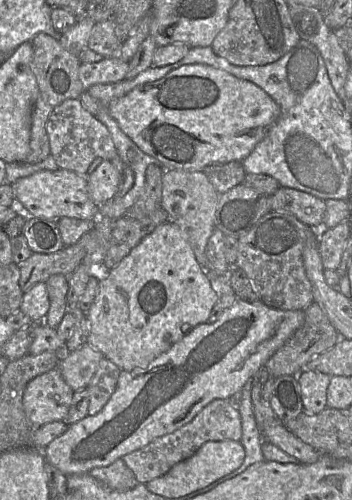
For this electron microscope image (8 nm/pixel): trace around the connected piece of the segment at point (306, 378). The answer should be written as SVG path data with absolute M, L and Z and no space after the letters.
M302 371L298 375L303 413L321 413L327 408L327 389L331 377L318 371Z

